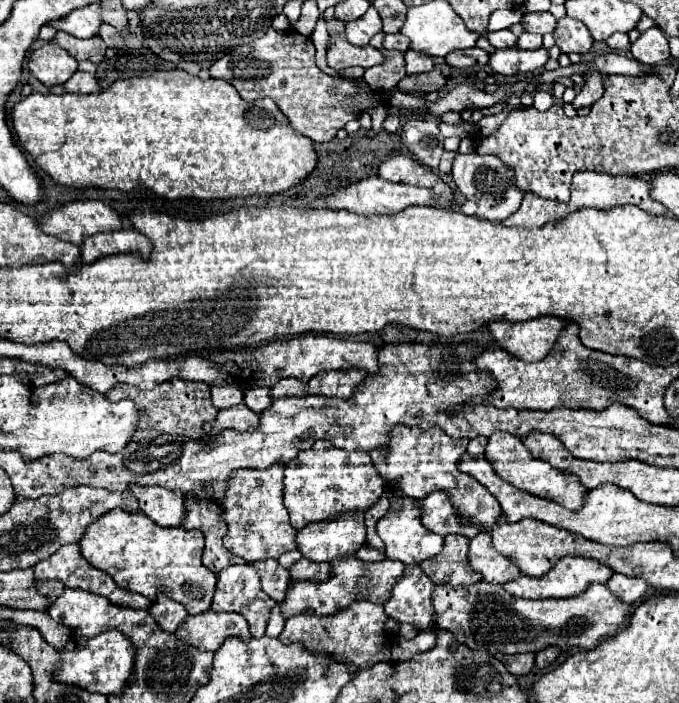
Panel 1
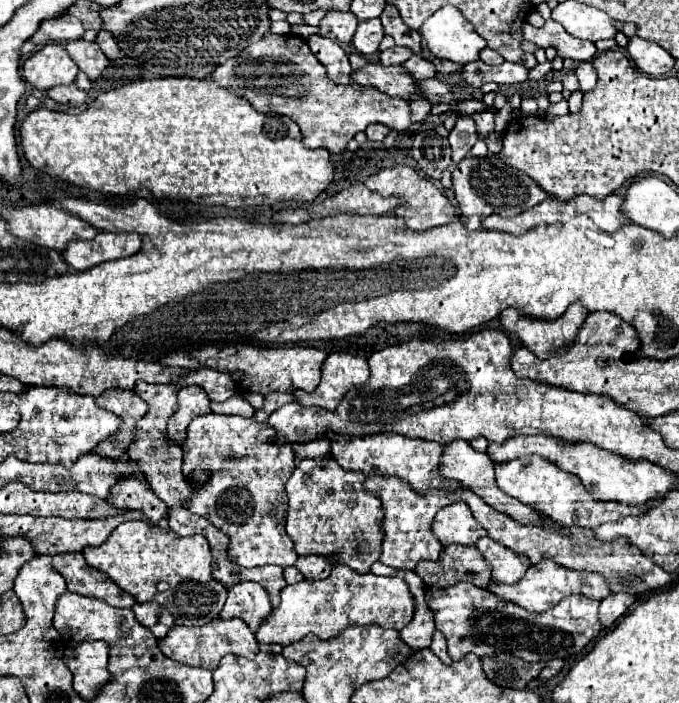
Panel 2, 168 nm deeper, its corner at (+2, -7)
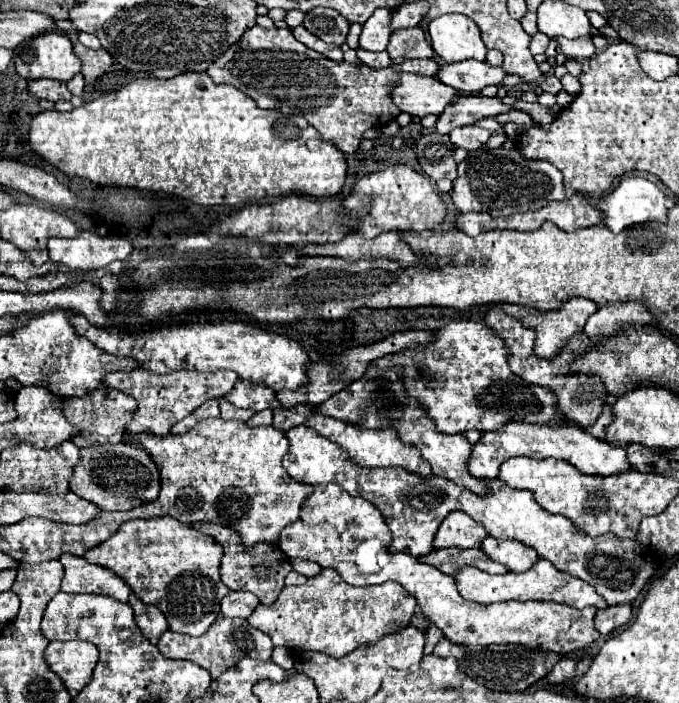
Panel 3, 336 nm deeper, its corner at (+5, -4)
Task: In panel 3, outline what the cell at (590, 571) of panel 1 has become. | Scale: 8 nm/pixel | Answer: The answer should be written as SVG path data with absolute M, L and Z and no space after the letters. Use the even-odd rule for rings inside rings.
M539 559L531 569L523 573L505 573L505 575L491 575L475 567L463 567L459 575L455 575L459 593L467 601L477 601L477 603L497 603L497 601L557 601L557 603L567 603L577 609L583 609L587 605L593 605L597 609L603 609L607 605L599 593L595 593L595 587L587 585L583 579L573 577L569 573L561 573L553 567L551 561Z

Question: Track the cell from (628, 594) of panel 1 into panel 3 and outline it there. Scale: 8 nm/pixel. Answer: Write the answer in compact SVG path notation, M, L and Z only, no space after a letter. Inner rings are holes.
M629 603L605 607L605 609L601 609L601 611L595 613L595 629L601 635L607 635L609 631L625 625L631 619L631 615L633 615L633 611L631 611Z

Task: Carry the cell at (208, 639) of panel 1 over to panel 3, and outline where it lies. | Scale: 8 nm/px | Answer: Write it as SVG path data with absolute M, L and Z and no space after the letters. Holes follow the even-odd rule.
M217 617L215 623L203 635L199 635L199 637L167 631L167 633L161 635L157 647L169 659L195 661L197 665L201 665L203 669L207 669L213 679L217 679L227 667L235 665L243 657L251 657L251 659L259 659L259 661L269 661L271 659L271 651L273 651L273 641L265 633L259 633L257 629L253 629L243 619Z

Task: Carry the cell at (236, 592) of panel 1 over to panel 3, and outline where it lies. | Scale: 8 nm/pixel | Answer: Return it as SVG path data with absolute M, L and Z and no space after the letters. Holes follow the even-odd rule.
M231 591L221 601L221 613L223 617L239 617L249 619L249 615L259 605L259 599L251 591Z

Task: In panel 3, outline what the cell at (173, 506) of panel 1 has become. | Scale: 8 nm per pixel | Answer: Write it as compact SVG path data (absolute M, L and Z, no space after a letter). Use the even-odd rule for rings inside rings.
M123 443L85 447L81 449L81 463L75 467L73 477L71 477L71 491L99 505L105 511L129 511L141 503L151 503L159 497L159 469L147 453L143 453L141 449L133 449L129 445L123 445Z

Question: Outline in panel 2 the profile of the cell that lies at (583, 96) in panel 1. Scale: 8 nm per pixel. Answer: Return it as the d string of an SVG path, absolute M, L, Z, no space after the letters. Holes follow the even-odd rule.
M582 62L582 64L574 70L574 74L576 74L578 80L580 80L580 90L582 90L582 92L588 92L590 88L594 88L594 84L596 84L596 72L594 72L594 66L592 66L590 62Z

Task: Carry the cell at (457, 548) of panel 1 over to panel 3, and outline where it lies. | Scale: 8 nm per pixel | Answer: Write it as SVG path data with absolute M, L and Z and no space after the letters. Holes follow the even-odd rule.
M433 549L431 555L421 557L423 563L437 567L445 575L457 575L457 571L465 565L475 565L487 573L507 573L507 567L491 561L481 549Z

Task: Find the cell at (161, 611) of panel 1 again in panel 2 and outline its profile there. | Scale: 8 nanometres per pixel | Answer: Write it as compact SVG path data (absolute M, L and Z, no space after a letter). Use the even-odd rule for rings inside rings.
M146 602L146 604L134 604L132 606L136 620L146 626L158 640L162 636L166 636L166 632L170 632L170 628L174 626L174 618L170 616L170 612L154 602Z

